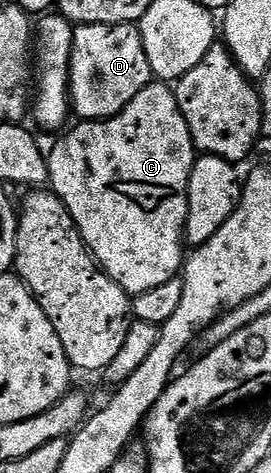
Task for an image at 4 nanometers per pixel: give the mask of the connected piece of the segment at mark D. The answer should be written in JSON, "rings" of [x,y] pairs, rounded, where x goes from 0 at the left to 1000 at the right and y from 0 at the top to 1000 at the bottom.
{"rings":[[[288,53],[269,68],[269,108],[255,129],[255,214],[280,247],[332,258],[417,249],[528,186],[568,171],[542,110],[528,110],[520,66],[502,53],[317,55]]]}

